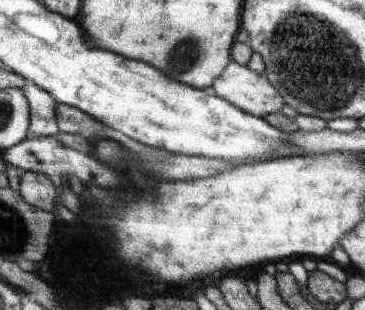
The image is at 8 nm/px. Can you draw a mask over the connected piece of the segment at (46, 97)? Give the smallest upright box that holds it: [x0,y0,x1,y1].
[21,80,61,139]

